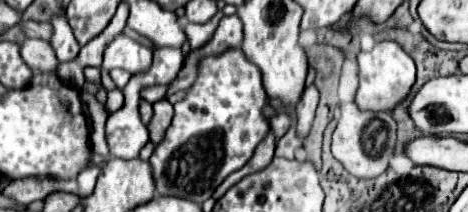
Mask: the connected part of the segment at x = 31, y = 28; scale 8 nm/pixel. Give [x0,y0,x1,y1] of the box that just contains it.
[19,22,49,40]

